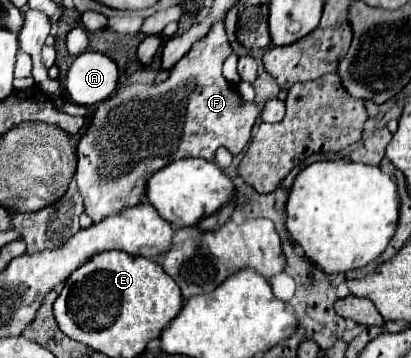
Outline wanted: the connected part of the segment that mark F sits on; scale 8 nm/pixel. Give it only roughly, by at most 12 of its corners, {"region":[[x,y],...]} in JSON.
{"region":[[212,24],[168,80],[118,86],[78,144],[94,222],[152,172],[232,156],[260,110],[222,76]]}

